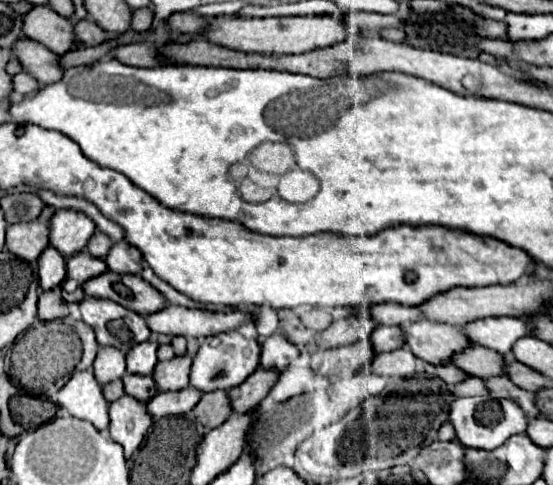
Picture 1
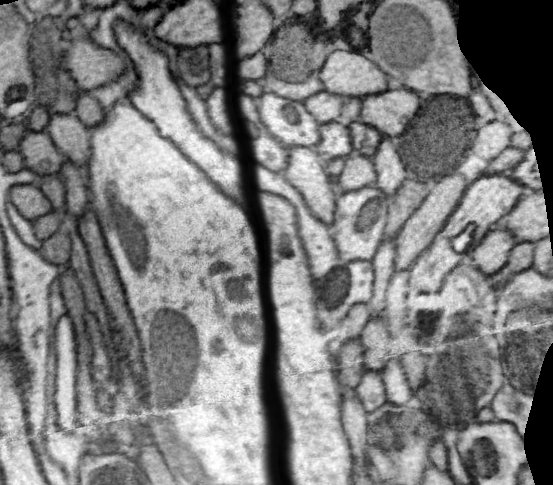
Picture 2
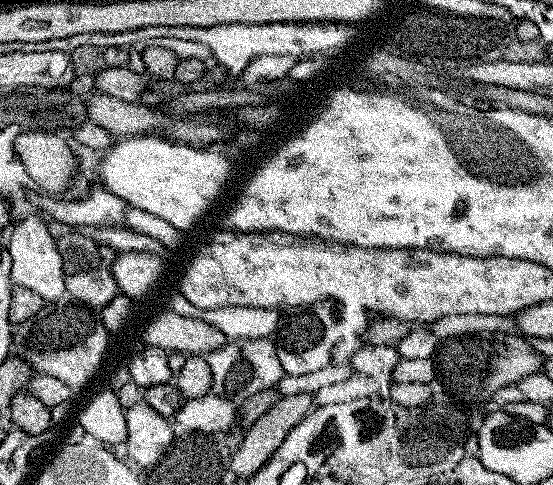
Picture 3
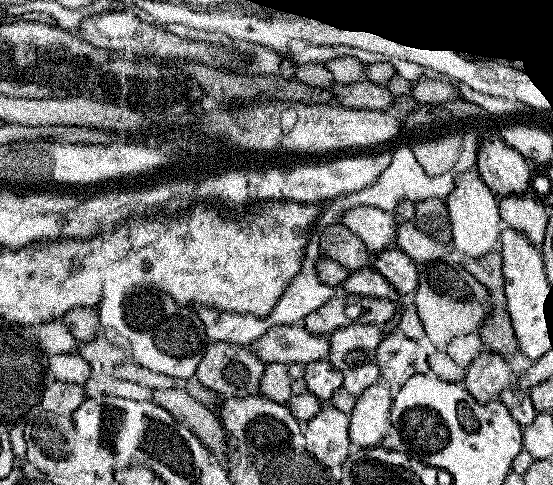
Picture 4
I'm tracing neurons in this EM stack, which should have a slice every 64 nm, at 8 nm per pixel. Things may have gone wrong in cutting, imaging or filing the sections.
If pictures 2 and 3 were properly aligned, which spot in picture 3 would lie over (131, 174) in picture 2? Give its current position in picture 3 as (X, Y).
(158, 161)

